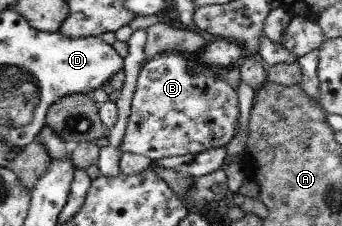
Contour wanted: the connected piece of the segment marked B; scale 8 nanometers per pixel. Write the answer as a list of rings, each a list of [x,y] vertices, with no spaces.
[[[161,53],[139,69],[119,153],[137,153],[157,161],[226,147],[235,133],[237,116],[237,94],[222,75],[199,65],[192,56]]]

